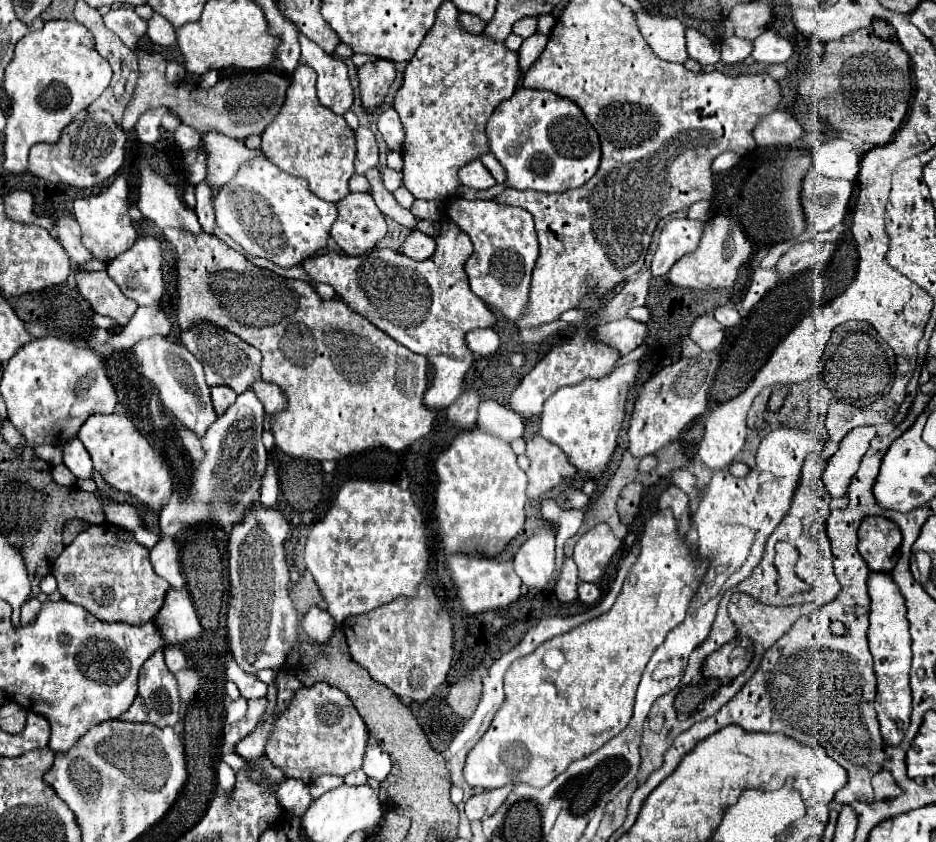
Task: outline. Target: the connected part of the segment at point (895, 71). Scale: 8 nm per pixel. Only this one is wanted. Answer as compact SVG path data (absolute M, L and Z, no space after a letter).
M857 29L853 33L843 35L837 41L831 41L825 45L825 53L819 57L815 55L807 77L799 83L797 93L807 95L819 109L819 115L837 131L853 133L861 141L879 147L887 145L893 139L893 133L899 129L901 121L907 115L909 99L911 99L911 69L909 69L909 57L903 51L899 43L883 41L877 35L873 35L873 29Z

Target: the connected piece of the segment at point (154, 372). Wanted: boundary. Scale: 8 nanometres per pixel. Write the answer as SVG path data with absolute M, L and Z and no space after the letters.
M155 335L149 339L143 339L131 347L133 357L141 365L141 373L145 379L149 379L155 389L159 391L165 407L191 431L195 431L199 437L205 435L209 425L217 419L213 405L211 405L211 395L209 395L209 385L205 383L203 375L203 365L181 345L175 341L169 341L163 335Z

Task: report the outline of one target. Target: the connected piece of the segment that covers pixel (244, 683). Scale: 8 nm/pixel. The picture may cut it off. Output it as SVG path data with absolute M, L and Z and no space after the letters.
M227 657L227 679L235 681L239 685L239 691L245 699L249 697L263 697L267 693L267 685L261 683L255 675L245 673L243 669L239 669L239 665L233 661L233 657Z

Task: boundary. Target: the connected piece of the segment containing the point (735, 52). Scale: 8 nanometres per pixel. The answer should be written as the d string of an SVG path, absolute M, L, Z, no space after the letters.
M739 37L725 39L723 45L721 45L721 61L723 61L725 65L731 65L731 63L735 63L735 61L743 61L745 57L749 57L751 47L753 47L753 43L743 41L743 39L739 39Z

